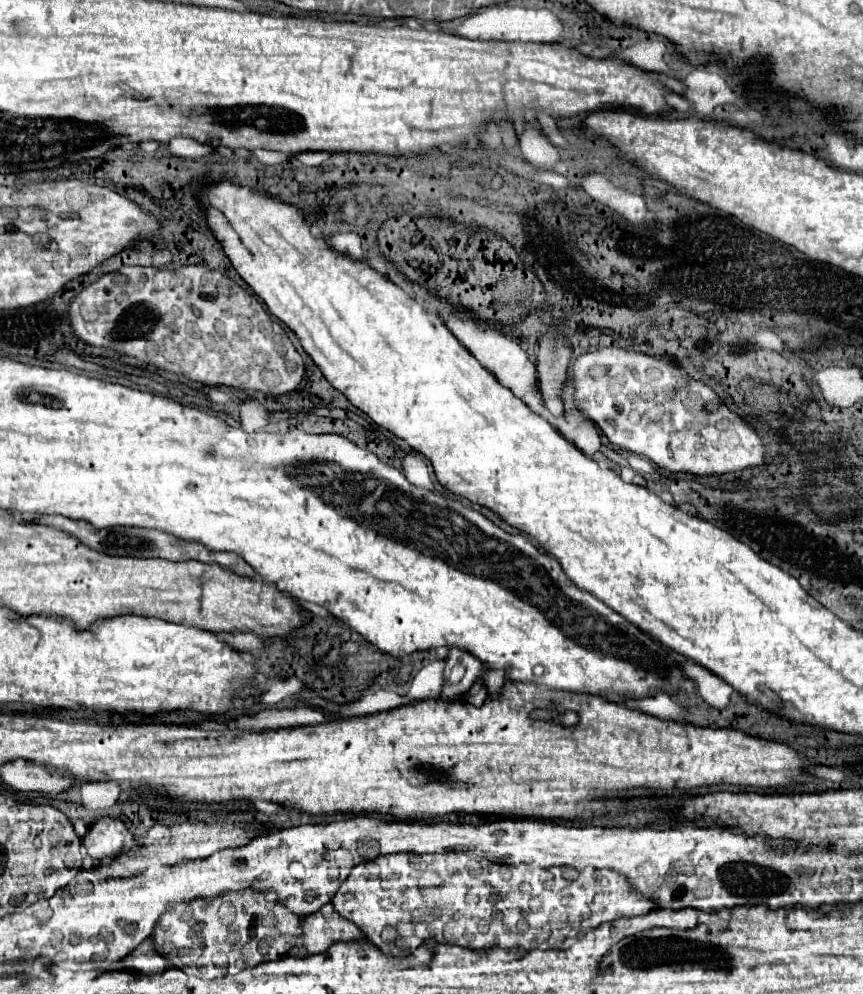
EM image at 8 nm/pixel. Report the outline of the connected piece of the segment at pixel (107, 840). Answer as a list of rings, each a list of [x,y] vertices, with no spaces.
[[[102,818],[94,822],[84,836],[84,846],[92,858],[108,858],[122,852],[128,830],[118,818]]]

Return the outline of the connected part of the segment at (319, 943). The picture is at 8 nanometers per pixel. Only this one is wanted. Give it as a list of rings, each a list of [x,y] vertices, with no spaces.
[[[328,902],[318,912],[302,918],[302,934],[294,948],[284,956],[312,956],[322,954],[336,942],[364,942],[362,930],[350,920],[342,918]]]

